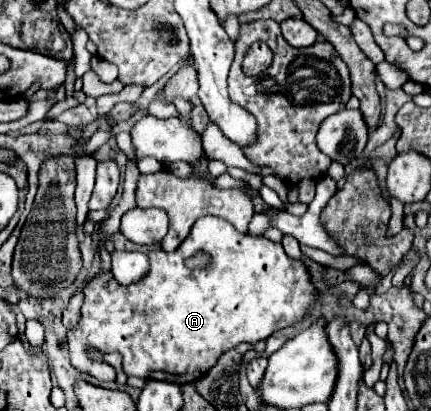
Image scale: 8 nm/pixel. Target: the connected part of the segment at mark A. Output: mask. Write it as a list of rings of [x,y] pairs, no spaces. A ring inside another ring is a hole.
[[[217,216],[199,218],[187,240],[175,252],[167,254],[163,250],[153,250],[147,258],[149,272],[135,284],[119,284],[113,272],[99,272],[85,284],[79,324],[67,332],[71,366],[79,372],[91,374],[97,380],[115,380],[115,370],[103,360],[91,360],[87,350],[93,348],[101,354],[117,350],[123,354],[123,372],[127,376],[165,380],[185,386],[205,376],[229,348],[235,348],[241,342],[257,344],[259,340],[267,340],[273,332],[299,322],[317,300],[313,282],[301,260],[289,258],[281,244],[271,242],[265,236],[241,234],[231,228],[227,220]],[[197,252],[207,254],[211,262],[207,266],[189,268],[185,260]]]

